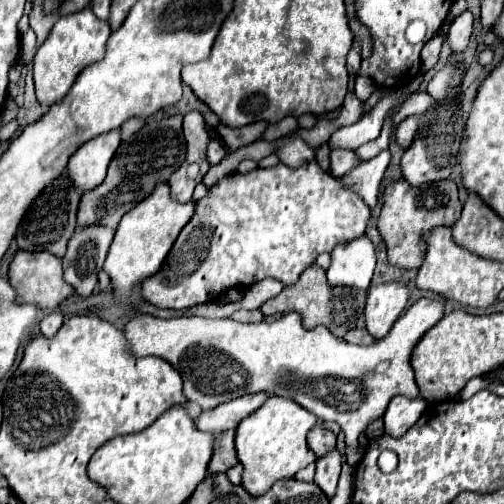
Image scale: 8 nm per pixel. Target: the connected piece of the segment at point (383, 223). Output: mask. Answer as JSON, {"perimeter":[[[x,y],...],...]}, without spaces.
{"perimeter":[[[406,179],[388,185],[384,191],[382,213],[378,217],[378,231],[386,243],[388,259],[396,267],[420,269],[426,253],[426,235],[436,227],[452,227],[460,219],[460,211],[462,203],[458,199],[458,187],[450,179],[424,183],[420,187],[408,185]]]}

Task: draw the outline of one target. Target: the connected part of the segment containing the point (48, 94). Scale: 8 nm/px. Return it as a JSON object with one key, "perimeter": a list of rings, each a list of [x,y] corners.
{"perimeter":[[[90,7],[74,13],[60,17],[58,23],[52,27],[48,39],[42,43],[34,57],[34,85],[36,85],[36,97],[38,103],[48,109],[66,97],[70,87],[74,85],[76,77],[80,71],[98,59],[104,57],[106,53],[106,43],[110,39],[110,25],[100,21]]]}

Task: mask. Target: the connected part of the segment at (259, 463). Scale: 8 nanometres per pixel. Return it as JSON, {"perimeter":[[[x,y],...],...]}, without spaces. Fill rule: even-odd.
{"perimeter":[[[272,397],[264,407],[240,421],[236,427],[236,453],[244,465],[244,489],[252,495],[264,495],[276,481],[292,479],[300,469],[314,463],[316,457],[306,445],[306,435],[316,423],[314,413],[286,397]]]}

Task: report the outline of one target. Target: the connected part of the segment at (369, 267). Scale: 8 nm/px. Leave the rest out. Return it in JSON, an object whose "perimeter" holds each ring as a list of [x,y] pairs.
{"perimeter":[[[362,235],[360,239],[338,245],[332,251],[332,263],[328,269],[328,283],[332,287],[368,289],[376,267],[376,253],[372,241]]]}

